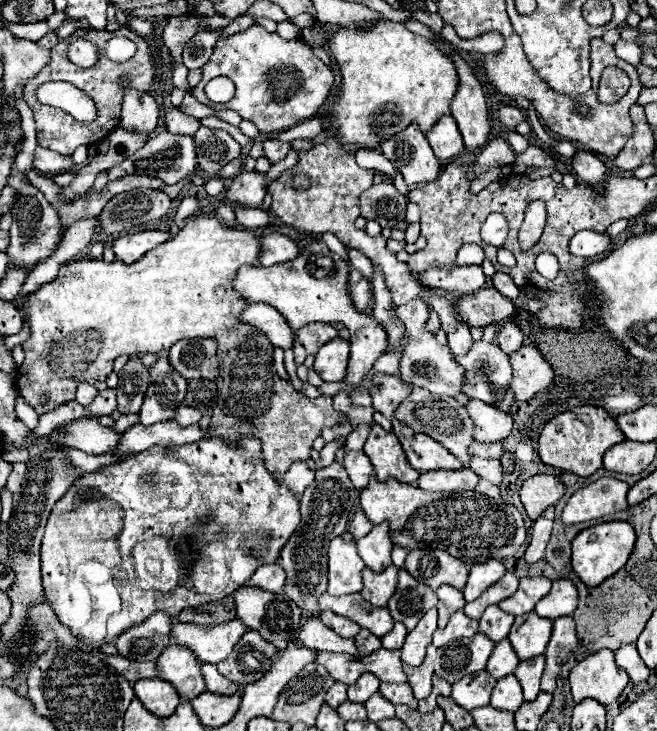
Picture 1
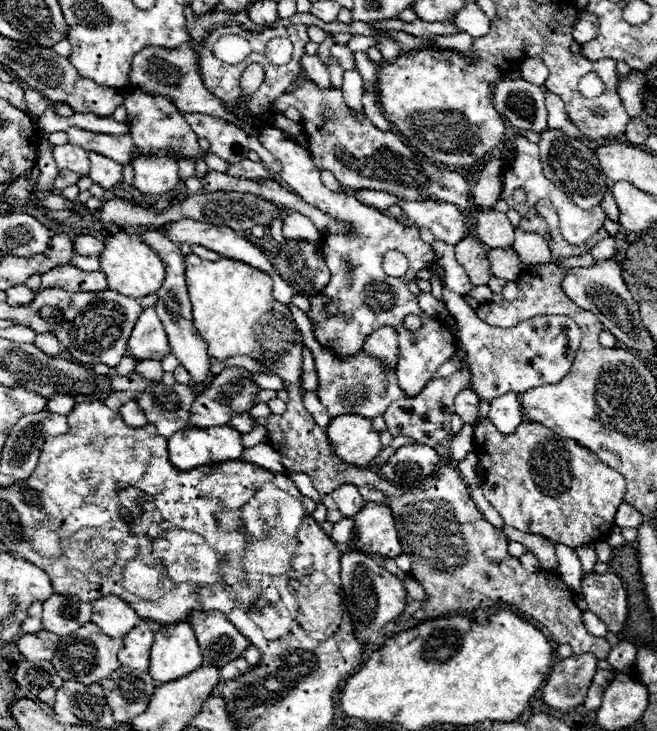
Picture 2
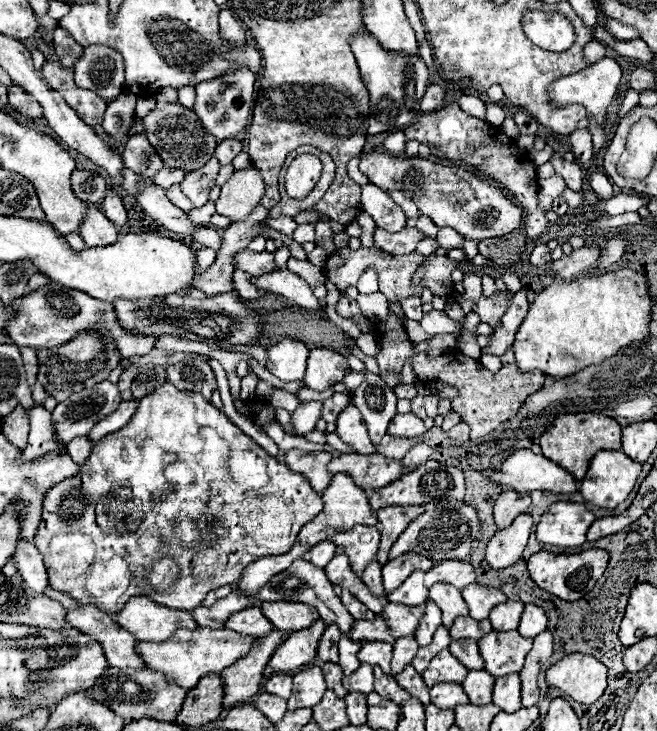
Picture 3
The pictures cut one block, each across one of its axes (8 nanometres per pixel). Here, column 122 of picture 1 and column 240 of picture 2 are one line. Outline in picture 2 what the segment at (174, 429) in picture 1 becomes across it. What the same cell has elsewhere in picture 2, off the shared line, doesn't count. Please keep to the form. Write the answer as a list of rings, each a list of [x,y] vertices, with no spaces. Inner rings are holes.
[[[228,424],[212,428],[186,428],[168,438],[170,462],[174,462],[178,470],[238,460],[242,450],[242,434]]]

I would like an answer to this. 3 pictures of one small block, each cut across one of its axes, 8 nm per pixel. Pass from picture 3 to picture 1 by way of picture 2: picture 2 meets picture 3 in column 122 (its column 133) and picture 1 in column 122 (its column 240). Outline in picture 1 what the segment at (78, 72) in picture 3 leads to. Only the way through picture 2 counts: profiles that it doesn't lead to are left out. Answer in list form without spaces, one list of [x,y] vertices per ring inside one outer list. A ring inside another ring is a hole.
[[[124,90],[124,100],[122,100],[122,120],[120,128],[124,130],[136,130],[136,134],[150,136],[160,118],[160,108],[156,100],[148,92],[138,92],[138,90]]]

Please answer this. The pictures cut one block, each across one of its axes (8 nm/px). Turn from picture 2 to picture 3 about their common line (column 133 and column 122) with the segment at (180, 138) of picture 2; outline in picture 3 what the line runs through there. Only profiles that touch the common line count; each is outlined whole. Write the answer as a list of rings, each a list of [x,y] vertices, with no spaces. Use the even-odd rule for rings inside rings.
[[[130,92],[120,94],[116,100],[108,104],[102,128],[116,140],[126,138],[134,122],[134,106],[136,106],[136,94],[130,94]]]

